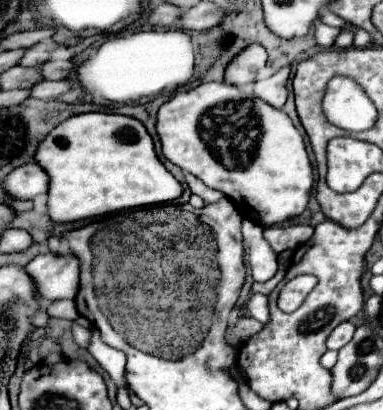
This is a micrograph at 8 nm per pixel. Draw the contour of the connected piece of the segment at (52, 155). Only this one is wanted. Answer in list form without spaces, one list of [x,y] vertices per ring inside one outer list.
[[[88,112],[70,116],[42,144],[34,154],[34,162],[46,168],[50,174],[50,188],[48,188],[48,218],[54,224],[68,224],[86,218],[106,216],[112,212],[148,206],[148,204],[162,204],[178,198],[182,194],[182,184],[164,168],[154,152],[154,142],[146,128],[130,116],[120,114],[104,114],[104,112]]]

